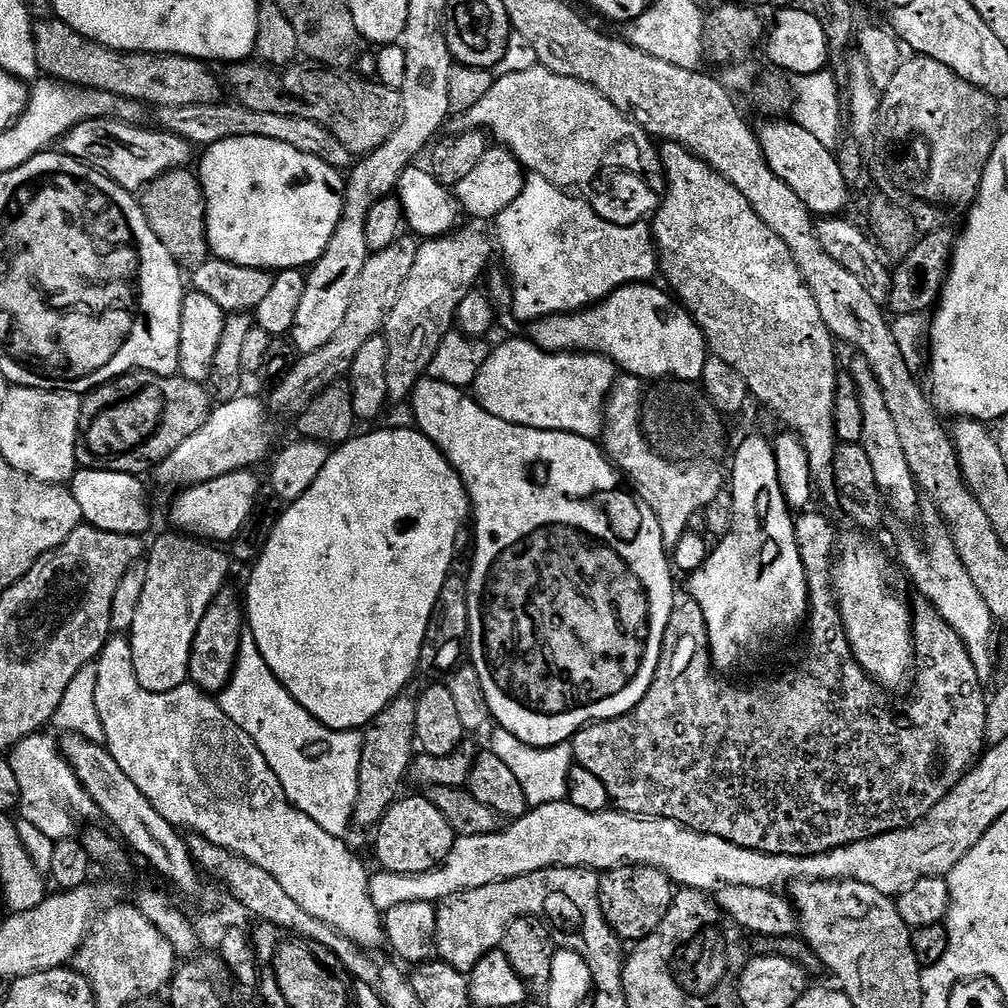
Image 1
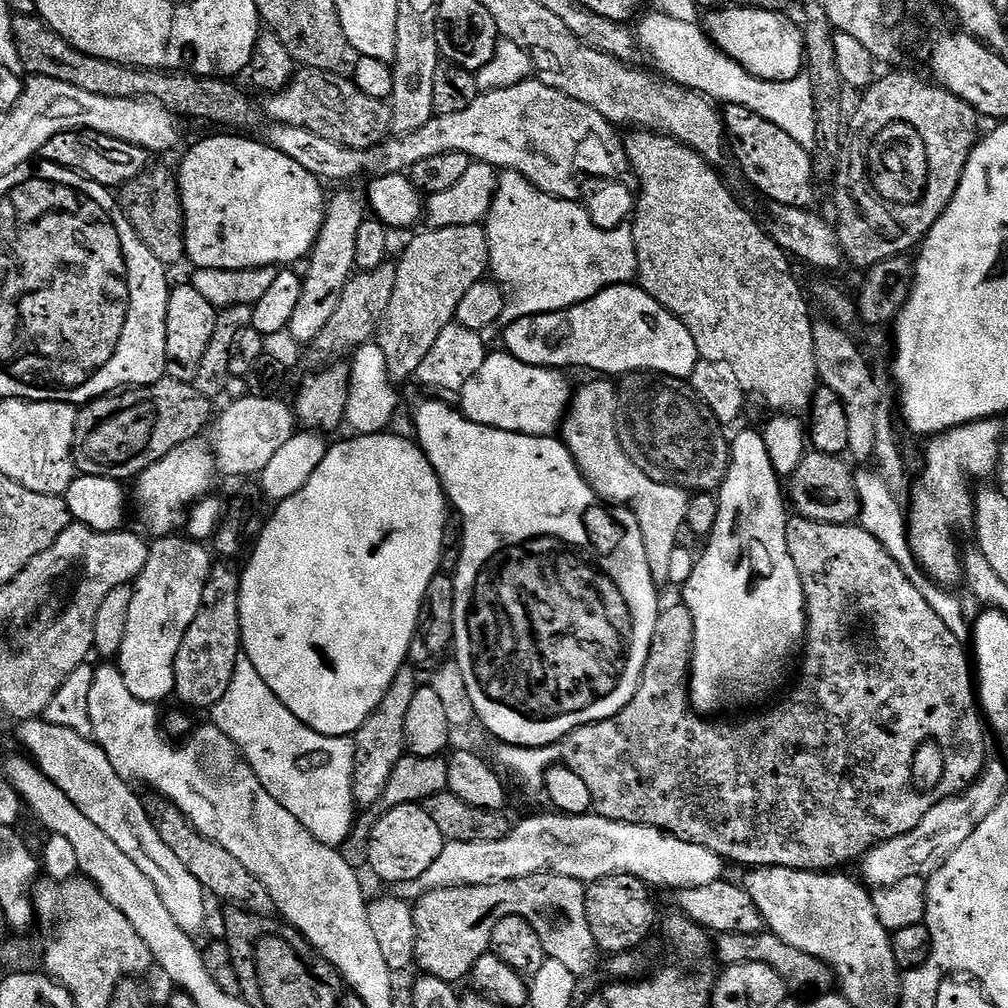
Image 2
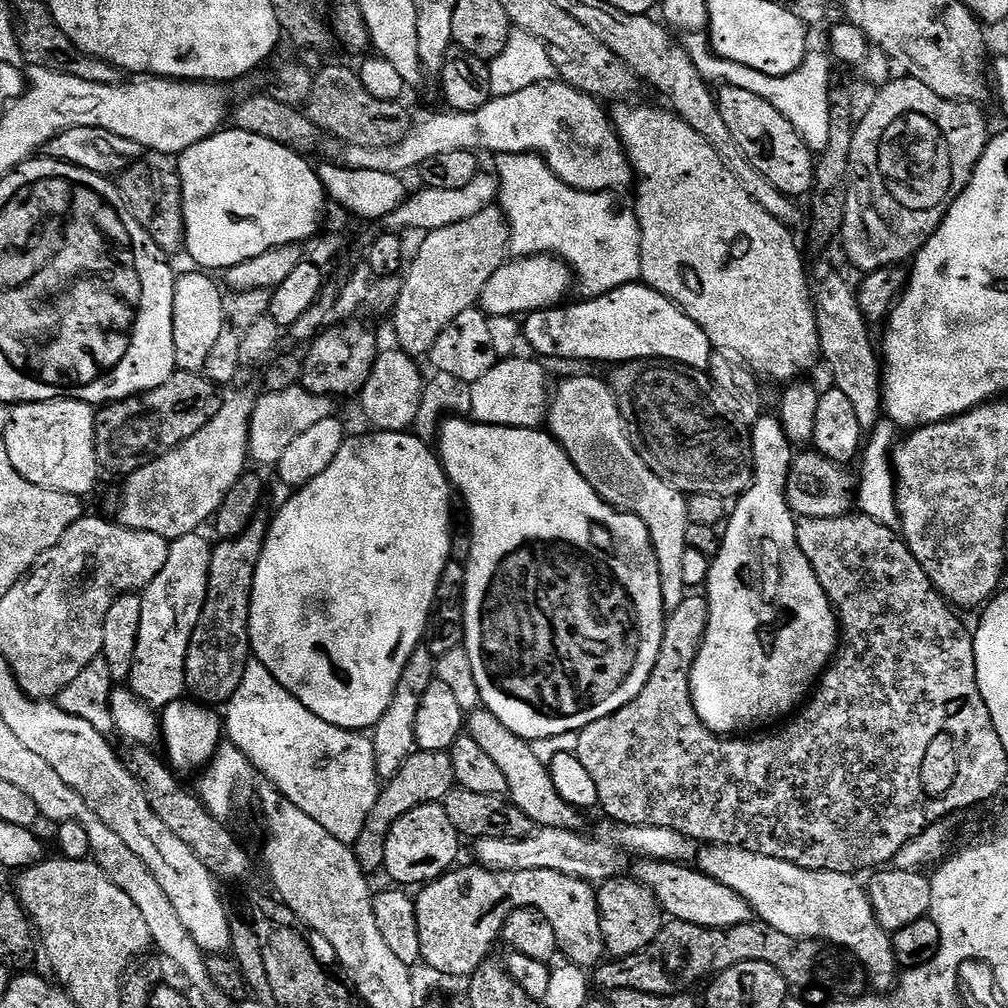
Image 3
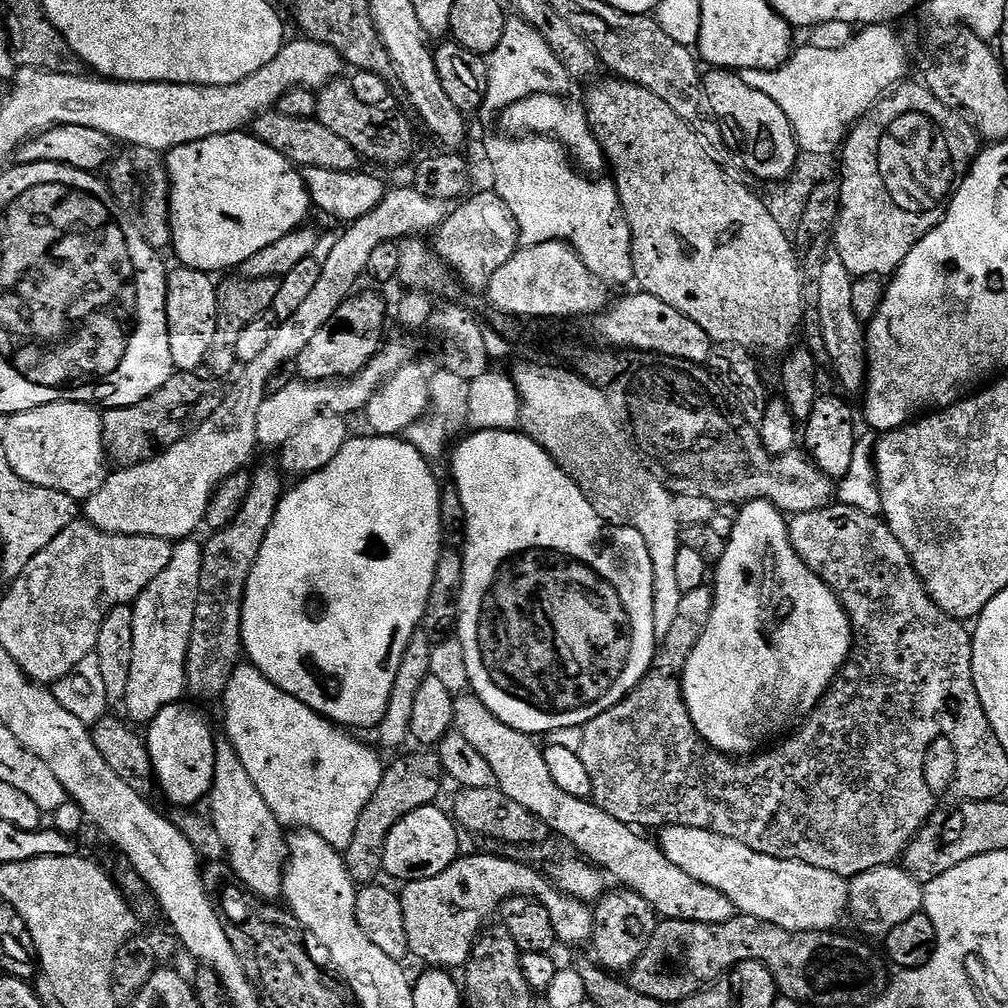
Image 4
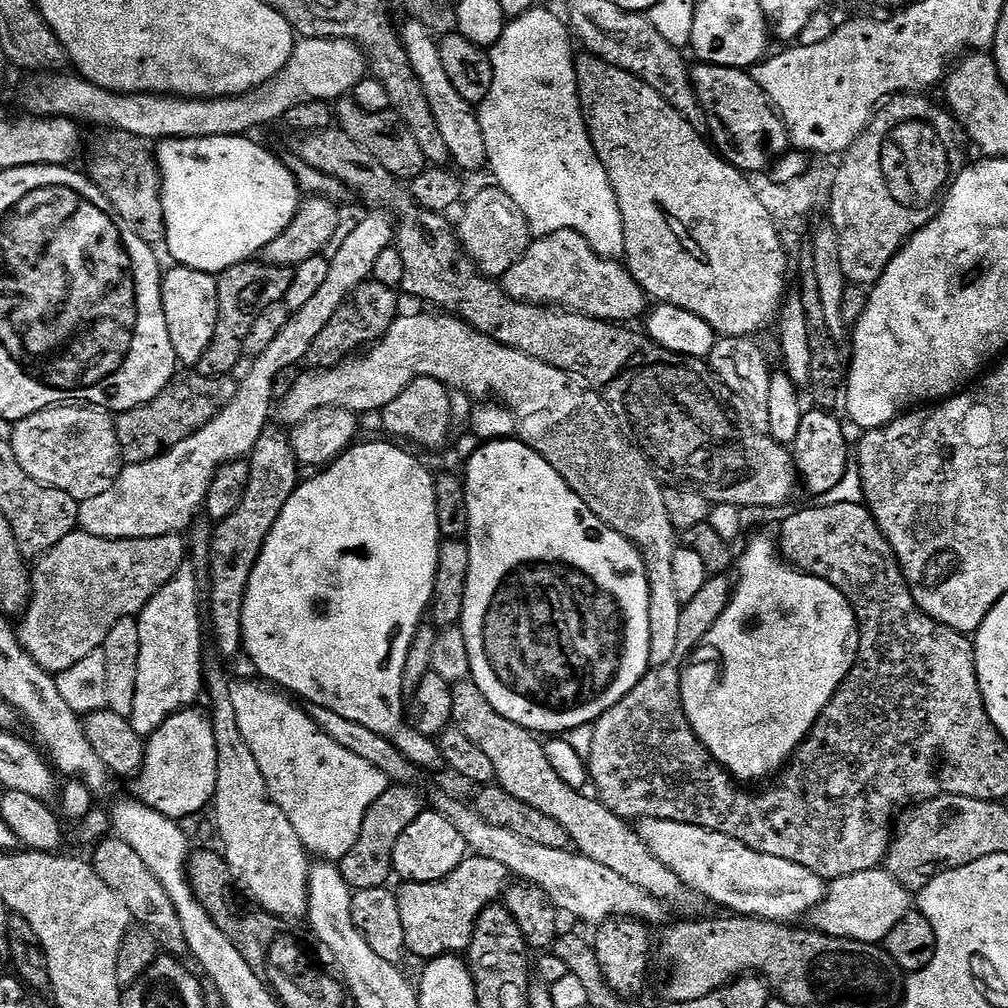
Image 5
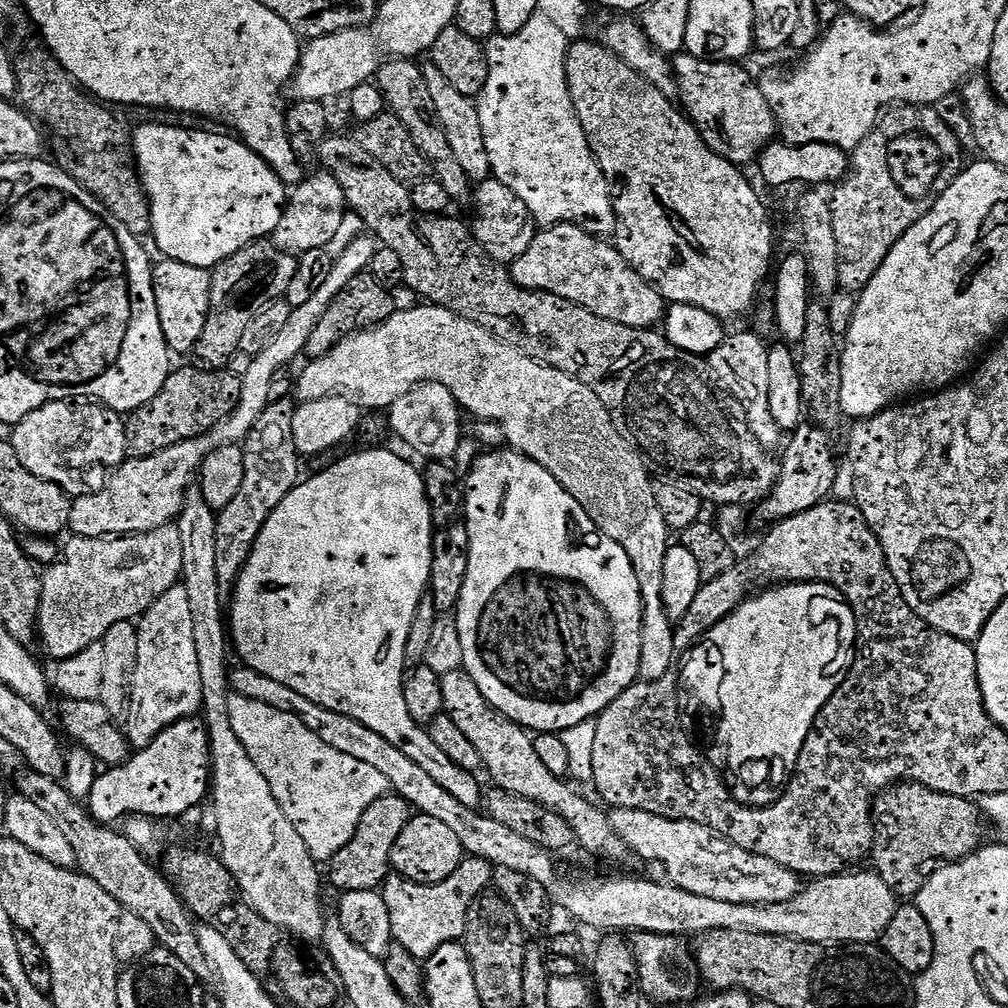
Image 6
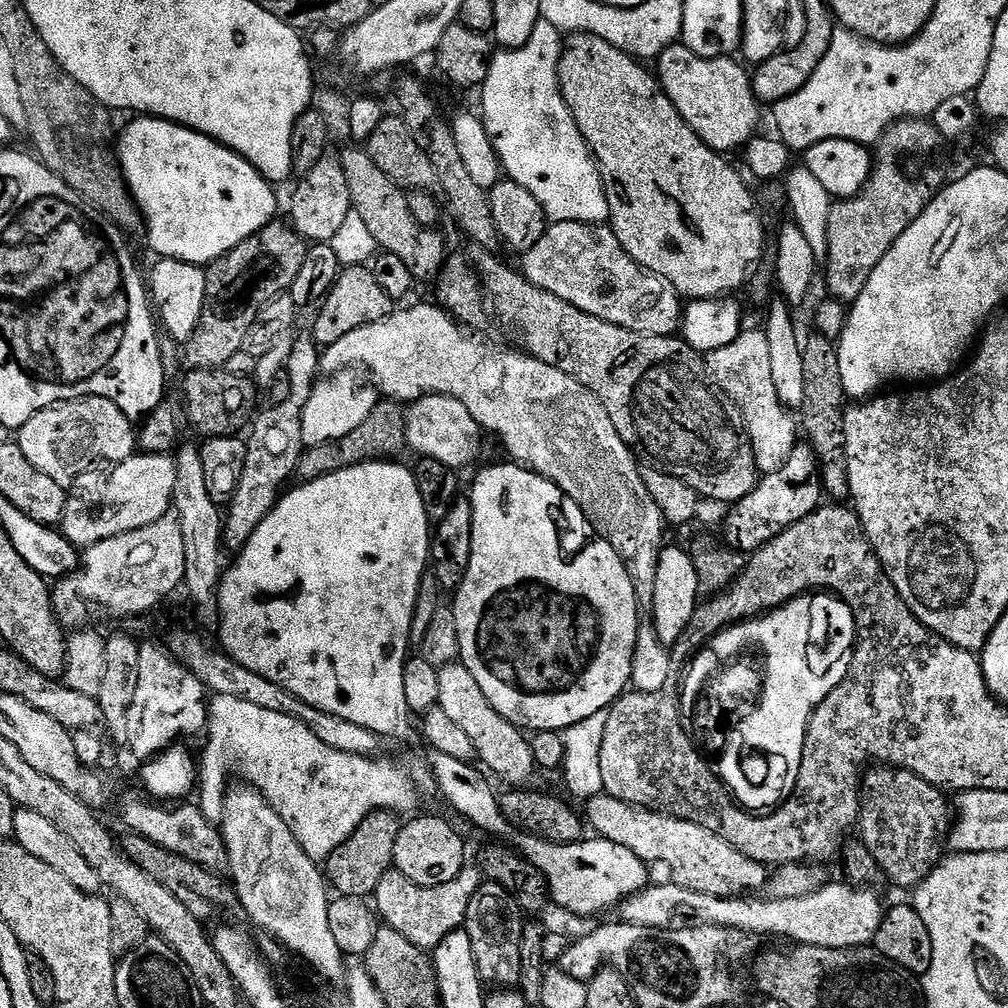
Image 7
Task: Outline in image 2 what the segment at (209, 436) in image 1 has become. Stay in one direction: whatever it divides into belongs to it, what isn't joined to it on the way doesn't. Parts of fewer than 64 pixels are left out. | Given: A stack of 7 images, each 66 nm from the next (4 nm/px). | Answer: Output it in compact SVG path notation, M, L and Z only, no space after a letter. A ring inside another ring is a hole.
M251 394L236 400L215 421L218 468L228 476L252 476L263 472L278 449L286 446L298 428L298 417L293 405L284 398L273 398L263 394Z

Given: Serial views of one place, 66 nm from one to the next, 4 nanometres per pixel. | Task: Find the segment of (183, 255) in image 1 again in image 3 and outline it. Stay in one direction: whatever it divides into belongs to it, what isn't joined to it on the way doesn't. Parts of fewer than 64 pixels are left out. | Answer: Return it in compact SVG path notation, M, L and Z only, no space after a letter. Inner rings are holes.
M145 151L125 172L120 173L118 187L128 213L164 253L173 254L185 247L184 200L180 194L180 170L173 157Z

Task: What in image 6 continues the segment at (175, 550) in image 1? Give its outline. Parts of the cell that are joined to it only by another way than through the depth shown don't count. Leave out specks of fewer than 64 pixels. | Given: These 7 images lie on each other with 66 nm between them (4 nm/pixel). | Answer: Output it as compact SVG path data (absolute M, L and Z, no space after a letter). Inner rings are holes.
M179 583L166 590L166 594L139 617L138 662L122 727L129 745L139 750L150 746L152 740L170 725L195 717L203 706L202 673L198 670L198 650L194 650L190 597L183 583Z

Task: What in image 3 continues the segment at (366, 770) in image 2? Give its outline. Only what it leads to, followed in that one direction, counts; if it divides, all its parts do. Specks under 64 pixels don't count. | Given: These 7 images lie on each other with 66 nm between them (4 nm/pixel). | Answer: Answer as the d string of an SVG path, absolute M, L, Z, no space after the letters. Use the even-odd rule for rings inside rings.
M427 647L414 649L402 670L402 678L398 678L398 686L394 690L394 698L390 698L390 706L386 706L386 714L382 714L382 718L370 732L376 759L376 775L381 781L391 780L394 774L398 774L400 765L406 762L406 758L417 751L414 718L418 718L418 702L422 702L422 694L426 694L435 679L436 662L428 653Z

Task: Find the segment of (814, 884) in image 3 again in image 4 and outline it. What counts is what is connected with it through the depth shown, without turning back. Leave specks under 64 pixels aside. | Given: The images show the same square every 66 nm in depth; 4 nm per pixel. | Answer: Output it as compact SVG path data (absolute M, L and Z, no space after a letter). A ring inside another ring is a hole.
M669 824L658 832L660 849L674 862L674 866L682 866L690 878L698 878L706 886L714 886L734 902L737 913L762 918L762 922L770 922L774 926L782 926L791 932L831 932L839 929L848 911L849 881L838 874L830 874L826 870L818 870L814 866L806 866L797 860L779 860L770 854L758 854L758 850L750 850L750 846L742 846L734 838L726 838L722 834L714 834L710 830L698 830L686 826Z

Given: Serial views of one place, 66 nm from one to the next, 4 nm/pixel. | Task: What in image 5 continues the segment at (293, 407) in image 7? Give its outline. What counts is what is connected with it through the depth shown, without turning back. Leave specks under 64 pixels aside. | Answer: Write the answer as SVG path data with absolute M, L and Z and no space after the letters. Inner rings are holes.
M272 431L263 432L251 456L247 457L250 482L246 486L242 506L238 506L238 510L234 510L230 518L219 521L212 529L210 562L206 573L206 624L207 627L208 624L212 627L212 640L221 652L221 657L232 656L236 651L241 651L240 619L250 574L258 562L258 554L274 522L278 522L278 514L282 514L282 506L286 506L290 494L294 494L301 479L301 469L292 453L291 439L285 433L283 436L280 432Z

